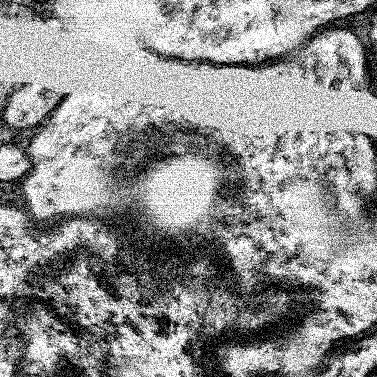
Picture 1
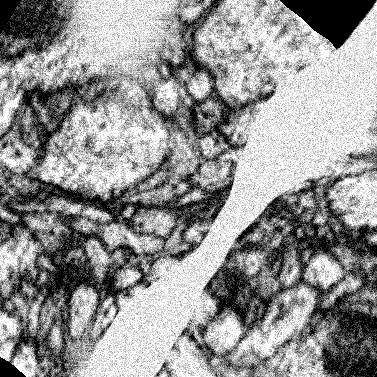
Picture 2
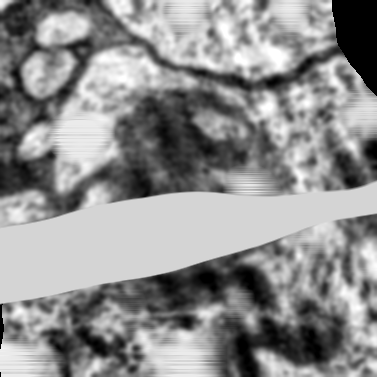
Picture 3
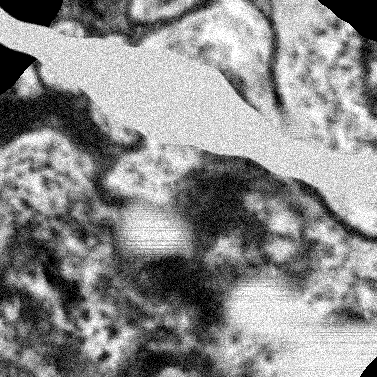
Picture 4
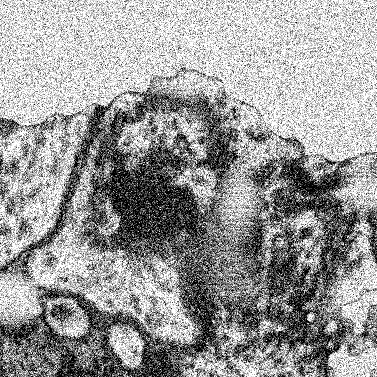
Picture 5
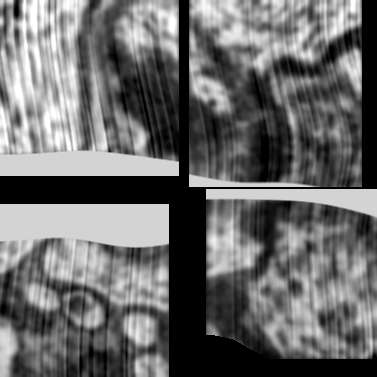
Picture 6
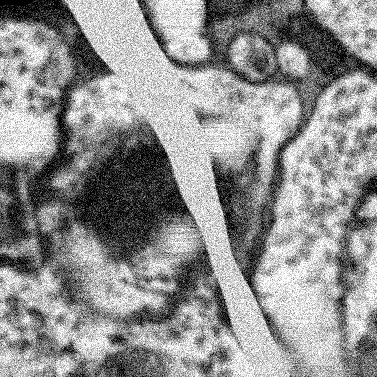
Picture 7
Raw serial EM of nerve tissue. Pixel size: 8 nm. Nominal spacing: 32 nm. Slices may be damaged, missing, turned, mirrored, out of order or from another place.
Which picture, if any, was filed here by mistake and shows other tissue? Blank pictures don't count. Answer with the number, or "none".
2

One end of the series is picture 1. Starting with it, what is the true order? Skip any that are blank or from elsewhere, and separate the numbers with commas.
1, 3, 4, 5, 6, 7

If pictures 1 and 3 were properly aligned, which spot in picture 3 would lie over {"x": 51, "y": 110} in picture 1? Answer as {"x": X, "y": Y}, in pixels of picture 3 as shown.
{"x": 71, "y": 77}

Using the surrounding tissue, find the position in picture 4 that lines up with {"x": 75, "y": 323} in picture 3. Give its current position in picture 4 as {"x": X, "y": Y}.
{"x": 54, "y": 218}

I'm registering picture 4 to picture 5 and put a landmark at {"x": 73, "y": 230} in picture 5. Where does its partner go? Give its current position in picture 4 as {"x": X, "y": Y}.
{"x": 257, "y": 74}

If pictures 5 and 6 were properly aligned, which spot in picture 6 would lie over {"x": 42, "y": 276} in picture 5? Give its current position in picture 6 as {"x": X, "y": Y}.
{"x": 58, "y": 268}

